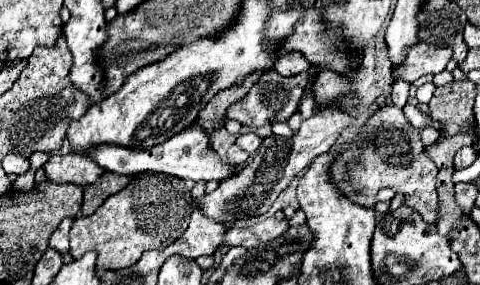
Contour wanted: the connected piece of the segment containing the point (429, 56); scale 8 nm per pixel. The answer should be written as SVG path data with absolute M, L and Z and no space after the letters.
M425 43L411 45L407 49L405 61L399 67L391 67L391 81L407 81L413 83L421 75L441 73L451 59L451 49L431 47Z

